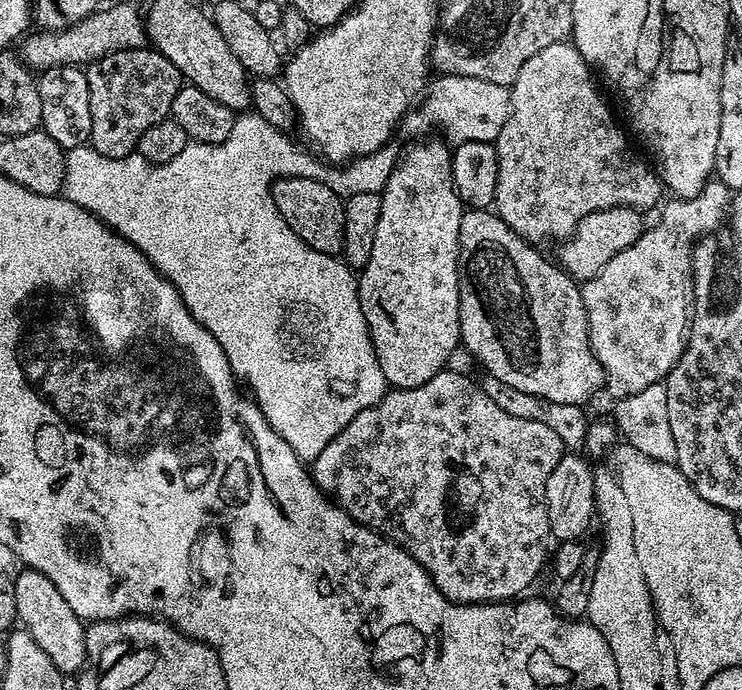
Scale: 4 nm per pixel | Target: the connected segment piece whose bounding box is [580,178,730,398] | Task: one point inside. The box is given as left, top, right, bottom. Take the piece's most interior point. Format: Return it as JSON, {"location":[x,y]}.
{"location":[638,306]}

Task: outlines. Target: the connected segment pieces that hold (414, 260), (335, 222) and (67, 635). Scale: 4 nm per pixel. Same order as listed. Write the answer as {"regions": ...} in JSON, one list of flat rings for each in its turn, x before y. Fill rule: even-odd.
{"regions":[[[443,139,440,140,424,140,421,144,414,145,405,156,403,153,402,159,392,169,390,178,380,193,382,214,378,214,378,230,374,230,374,250,370,250,370,262,366,262,358,276,360,305,368,323,374,354,384,375,385,385,392,388,413,388,422,386,422,382,430,382,434,374,445,371,450,354,460,344,460,227,466,208,460,203,452,177,453,149]],[[315,175,285,176,272,181,272,197,274,206,278,206,278,214,286,218,286,226,306,242,314,250,327,256,336,256,344,250,344,200,323,179]],[[24,568,20,573,15,573,14,579,16,582,14,594,18,598,16,618,22,625,23,631,28,632,30,638,38,642,38,646,42,646,50,662,54,662,54,666,58,666,60,672,79,673,88,658,84,641,85,621,76,616,74,610,70,610,66,598,58,594,58,586,54,586,54,582,50,582,50,578,46,578,38,570]]]}

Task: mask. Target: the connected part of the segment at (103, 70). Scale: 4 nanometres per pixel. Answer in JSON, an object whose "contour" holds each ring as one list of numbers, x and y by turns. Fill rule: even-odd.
{"contour":[[151,46,127,48,106,54,86,68,90,90,90,147,106,158,122,158,136,152,136,144,158,122,169,119,174,98,182,87,174,62]]}

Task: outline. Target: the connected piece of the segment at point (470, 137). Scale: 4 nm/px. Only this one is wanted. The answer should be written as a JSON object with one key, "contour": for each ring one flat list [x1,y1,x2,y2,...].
{"contour":[[440,74,427,85,426,95,420,104,422,108,415,109,417,112,416,117,415,112,411,117,412,124,420,132,426,131,431,124,437,124,445,132,443,135,456,144,495,142,502,126,506,126,511,97,511,91,503,84,486,82,482,78]]}

